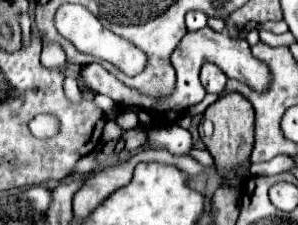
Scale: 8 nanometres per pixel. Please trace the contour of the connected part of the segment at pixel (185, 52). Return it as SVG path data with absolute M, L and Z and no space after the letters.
M202 28L196 32L188 32L182 42L178 44L178 48L172 54L172 66L176 70L176 86L174 92L170 96L158 98L154 100L152 96L140 94L138 90L116 90L116 104L122 110L128 110L128 106L136 106L138 110L148 112L152 118L160 120L160 122L152 122L152 126L166 126L166 124L176 124L180 120L180 116L184 116L184 112L194 106L198 102L198 72L202 68L204 62L214 62L218 68L222 68L224 74L228 74L228 78L234 78L246 86L250 86L256 92L266 92L270 86L270 68L256 60L250 52L250 46L246 40L242 38L230 38L226 32L214 32L212 28Z

